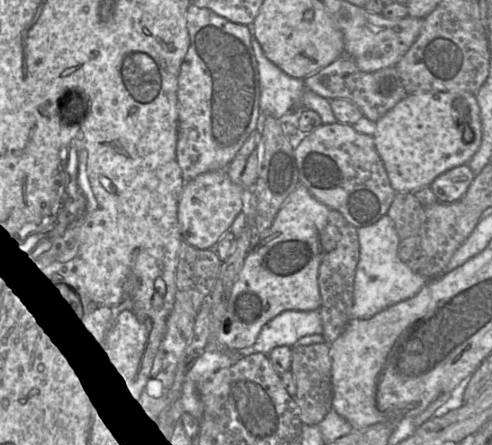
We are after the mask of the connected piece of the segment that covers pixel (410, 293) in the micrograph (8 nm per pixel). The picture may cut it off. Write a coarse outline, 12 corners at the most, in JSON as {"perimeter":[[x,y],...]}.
{"perimeter":[[384,215],[357,230],[351,319],[415,296],[428,279],[398,256]]}

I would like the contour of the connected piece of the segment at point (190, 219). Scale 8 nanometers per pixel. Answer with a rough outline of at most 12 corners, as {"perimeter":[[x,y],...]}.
{"perimeter":[[227,170],[186,181],[182,239],[214,248],[246,210],[249,190]]}

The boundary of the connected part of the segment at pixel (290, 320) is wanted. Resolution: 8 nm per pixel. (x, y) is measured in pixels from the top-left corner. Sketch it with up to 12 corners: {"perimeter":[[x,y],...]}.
{"perimeter":[[319,310],[284,311],[253,351],[268,354],[322,334]]}

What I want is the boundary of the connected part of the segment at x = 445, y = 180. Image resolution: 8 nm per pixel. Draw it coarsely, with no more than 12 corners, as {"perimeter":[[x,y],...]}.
{"perimeter":[[464,164],[429,187],[438,203],[464,197],[475,174]]}

